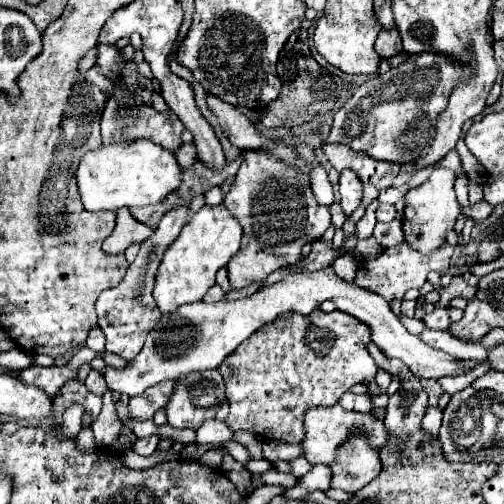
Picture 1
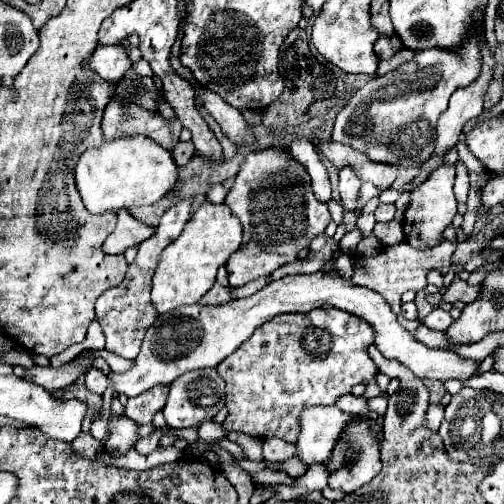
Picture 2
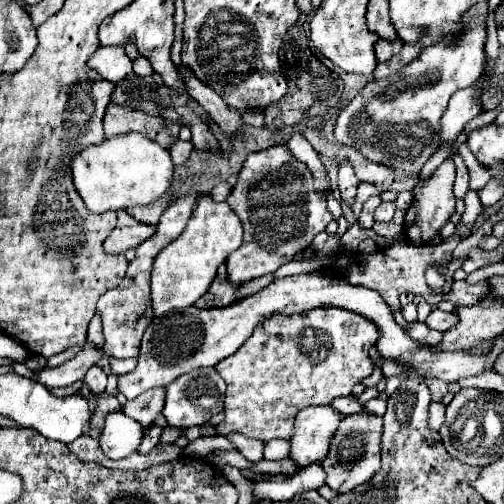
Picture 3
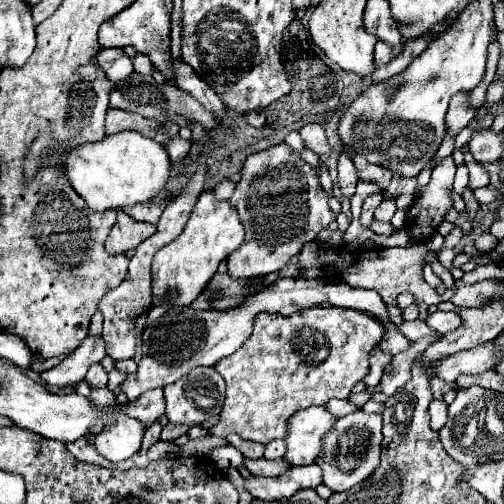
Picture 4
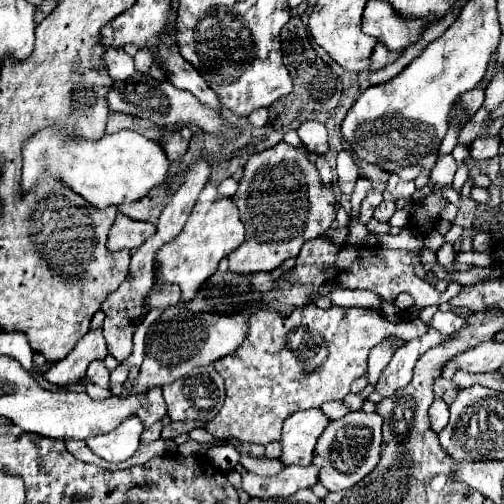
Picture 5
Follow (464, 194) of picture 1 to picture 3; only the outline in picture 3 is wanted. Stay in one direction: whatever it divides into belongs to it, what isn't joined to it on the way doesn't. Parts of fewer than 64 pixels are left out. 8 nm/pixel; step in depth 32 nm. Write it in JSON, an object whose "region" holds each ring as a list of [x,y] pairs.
{"region":[[[460,152],[454,154],[454,164],[456,164],[456,177],[453,192],[456,198],[464,198],[464,194],[468,192],[468,168],[462,162]]]}

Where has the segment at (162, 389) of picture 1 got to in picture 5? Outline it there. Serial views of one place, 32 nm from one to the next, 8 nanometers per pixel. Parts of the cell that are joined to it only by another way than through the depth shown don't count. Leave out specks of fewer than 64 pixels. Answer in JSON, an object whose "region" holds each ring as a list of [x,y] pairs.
{"region":[[[150,388],[150,392],[148,392],[148,396],[146,398],[150,398],[150,402],[144,406],[144,408],[140,408],[138,412],[136,412],[136,416],[142,420],[142,424],[148,428],[148,426],[152,426],[154,422],[158,422],[162,416],[166,416],[166,404],[164,404],[164,400],[162,400],[162,390],[160,388]]]}

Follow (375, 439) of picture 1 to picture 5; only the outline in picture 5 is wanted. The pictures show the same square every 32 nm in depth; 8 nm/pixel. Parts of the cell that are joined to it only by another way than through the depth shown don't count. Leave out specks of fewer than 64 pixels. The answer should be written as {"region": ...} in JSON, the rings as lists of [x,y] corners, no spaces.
{"region":[[[310,408],[288,416],[288,420],[284,420],[282,424],[280,462],[284,466],[308,466],[312,462],[316,440],[328,424],[330,420],[318,408]]]}

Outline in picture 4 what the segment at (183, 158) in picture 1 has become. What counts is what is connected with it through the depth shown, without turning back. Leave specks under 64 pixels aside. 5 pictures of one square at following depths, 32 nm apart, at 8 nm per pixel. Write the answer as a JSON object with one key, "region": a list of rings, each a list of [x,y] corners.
{"region":[[[180,136],[170,138],[166,144],[166,152],[172,162],[180,162],[188,154],[188,150],[190,150],[190,140],[182,140]]]}

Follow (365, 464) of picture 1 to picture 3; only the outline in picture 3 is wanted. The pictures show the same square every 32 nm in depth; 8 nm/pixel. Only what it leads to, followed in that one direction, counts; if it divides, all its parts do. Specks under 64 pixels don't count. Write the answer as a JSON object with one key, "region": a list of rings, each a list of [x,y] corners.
{"region":[[[360,412],[346,416],[332,436],[326,460],[318,464],[326,472],[326,484],[336,492],[350,492],[358,484],[368,482],[380,468],[380,440],[382,440],[382,416]]]}

